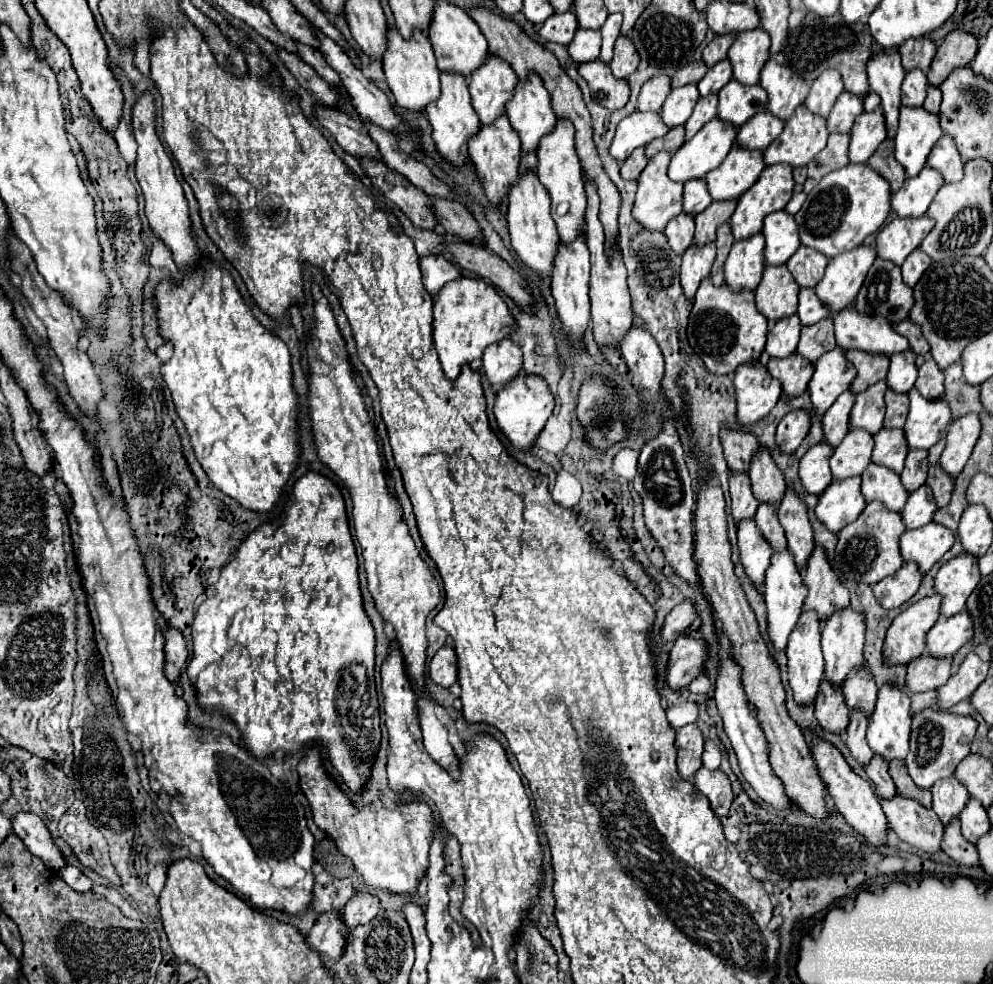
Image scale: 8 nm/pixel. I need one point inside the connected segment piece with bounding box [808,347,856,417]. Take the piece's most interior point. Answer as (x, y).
(832, 376)

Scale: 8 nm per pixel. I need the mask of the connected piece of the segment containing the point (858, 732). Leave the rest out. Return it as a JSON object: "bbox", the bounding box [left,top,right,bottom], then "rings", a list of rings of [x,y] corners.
{"bbox":[846,709,874,765],"rings":[[[858,709],[850,711],[846,743],[860,765],[868,763],[868,759],[872,759],[872,755],[874,755],[874,751],[868,747],[868,741],[866,741],[866,725],[868,725],[868,719],[866,719],[864,711],[858,711]]]}

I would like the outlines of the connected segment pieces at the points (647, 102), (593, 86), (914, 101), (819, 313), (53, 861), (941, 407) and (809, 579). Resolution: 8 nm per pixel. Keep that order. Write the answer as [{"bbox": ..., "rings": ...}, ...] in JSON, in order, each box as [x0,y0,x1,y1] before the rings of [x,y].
[{"bbox":[638,75,670,111],"rings":[[[656,75],[650,77],[640,91],[638,97],[638,109],[640,111],[660,111],[664,105],[664,99],[670,93],[670,77],[668,75]]]},{"bbox":[578,59,630,109],"rings":[[[600,59],[582,63],[578,67],[580,75],[588,81],[592,99],[606,109],[620,109],[628,103],[630,87],[626,79],[616,79],[606,63]]]},{"bbox":[902,69,928,107],"rings":[[[920,69],[908,71],[902,83],[902,105],[920,107],[926,99],[926,87],[928,87],[928,79],[924,71]]]},{"bbox":[798,289,832,325],"rings":[[[800,289],[800,305],[798,305],[798,317],[802,325],[812,325],[818,323],[820,319],[830,317],[832,313],[828,307],[818,299],[814,289]]]},{"bbox":[12,813,66,871],"rings":[[[20,813],[12,819],[12,823],[14,823],[14,833],[20,839],[24,839],[24,845],[28,847],[28,851],[32,851],[32,855],[44,859],[46,867],[52,867],[58,871],[66,865],[64,855],[60,853],[48,827],[44,825],[44,821],[38,815]]]},{"bbox":[904,389,950,449],"rings":[[[916,389],[910,391],[910,413],[904,425],[910,449],[930,449],[940,441],[942,431],[950,425],[950,405],[946,399],[924,399]]]},{"bbox":[802,545,850,621],"rings":[[[814,545],[814,551],[808,557],[808,563],[804,569],[804,583],[808,587],[808,597],[802,609],[818,611],[820,621],[832,615],[836,607],[850,605],[850,593],[842,585],[838,575],[832,571],[826,559],[826,551],[820,545]]]}]

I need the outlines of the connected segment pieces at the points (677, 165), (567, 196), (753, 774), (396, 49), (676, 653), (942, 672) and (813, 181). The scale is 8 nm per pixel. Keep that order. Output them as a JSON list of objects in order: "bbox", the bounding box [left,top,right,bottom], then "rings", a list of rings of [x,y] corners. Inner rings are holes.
[{"bbox":[668,119,736,181],"rings":[[[712,119],[708,121],[692,139],[688,139],[674,155],[672,155],[672,161],[670,161],[670,167],[668,167],[668,177],[672,181],[688,181],[688,179],[702,179],[708,171],[716,169],[724,157],[728,155],[730,147],[734,145],[736,141],[736,127],[728,121],[722,121],[722,119]]]},{"bbox":[536,119,586,243],"rings":[[[556,119],[554,129],[540,139],[538,147],[538,167],[536,173],[552,197],[552,219],[558,225],[558,235],[562,243],[570,243],[584,231],[584,211],[586,195],[582,181],[582,165],[574,149],[574,125],[568,119]]]},{"bbox":[716,631,790,809],"rings":[[[718,631],[718,643],[720,643],[720,675],[716,679],[716,705],[720,711],[720,717],[724,721],[724,731],[728,733],[732,747],[738,755],[738,763],[742,769],[744,779],[754,787],[754,791],[772,807],[776,809],[788,809],[790,801],[784,795],[784,785],[780,785],[780,779],[772,775],[772,767],[768,763],[768,745],[764,739],[764,733],[756,725],[756,717],[752,715],[752,707],[748,707],[748,699],[744,695],[744,689],[740,687],[740,667],[736,667],[736,661],[732,659],[728,651],[726,639],[720,637],[722,633]]]},{"bbox":[382,29,440,111],"rings":[[[386,29],[386,51],[382,55],[382,69],[386,75],[386,83],[392,89],[396,103],[406,107],[408,111],[420,111],[428,103],[440,97],[440,71],[436,67],[436,59],[432,53],[432,45],[428,35],[422,31],[414,31],[406,41],[400,37],[398,29]]]},{"bbox":[666,637,708,689],"rings":[[[694,637],[676,639],[668,659],[668,671],[666,671],[668,685],[672,689],[682,689],[690,685],[690,681],[700,671],[704,671],[706,651],[708,645],[704,639],[694,639]]]},{"bbox":[906,653,952,693],"rings":[[[922,653],[908,667],[906,683],[914,693],[942,687],[952,675],[952,659],[936,659],[934,655]]]},{"bbox":[804,133,850,193],"rings":[[[832,133],[828,137],[828,145],[820,151],[820,155],[816,155],[816,159],[812,159],[812,163],[808,163],[808,179],[804,183],[806,193],[810,193],[826,173],[850,163],[848,145],[850,133]]]}]

